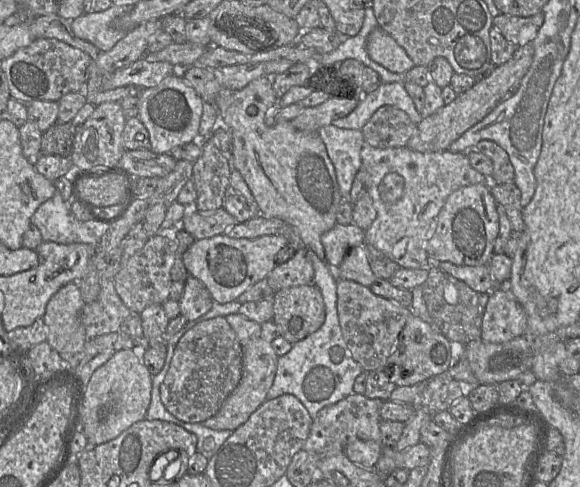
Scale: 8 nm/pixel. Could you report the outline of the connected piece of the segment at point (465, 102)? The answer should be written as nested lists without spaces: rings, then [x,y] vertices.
[[[531,42],[516,48],[513,56],[504,64],[497,66],[485,79],[476,82],[467,91],[458,94],[449,104],[445,104],[435,113],[423,117],[407,147],[417,152],[438,152],[448,150],[449,146],[464,132],[481,121],[496,105],[508,96],[508,91],[520,83],[533,60],[534,49]]]

